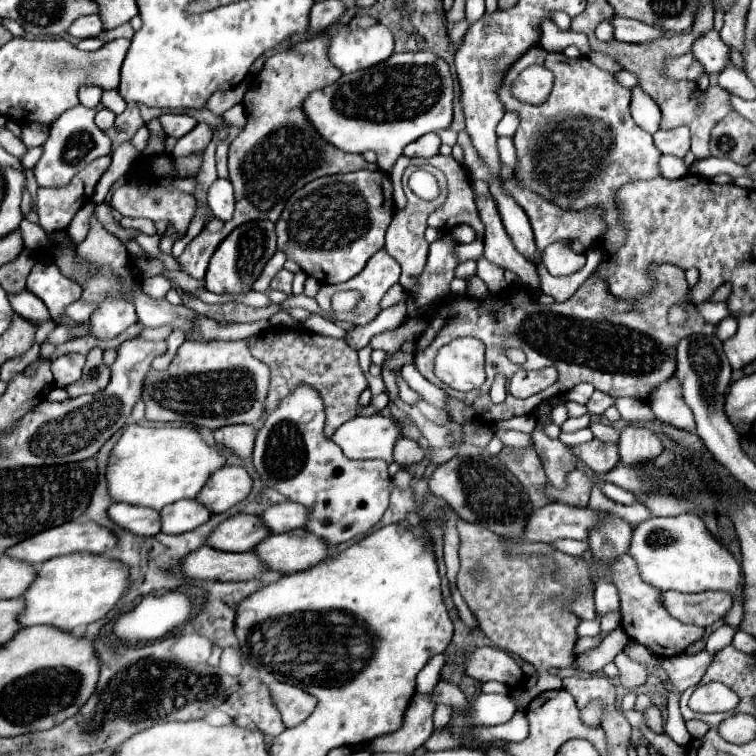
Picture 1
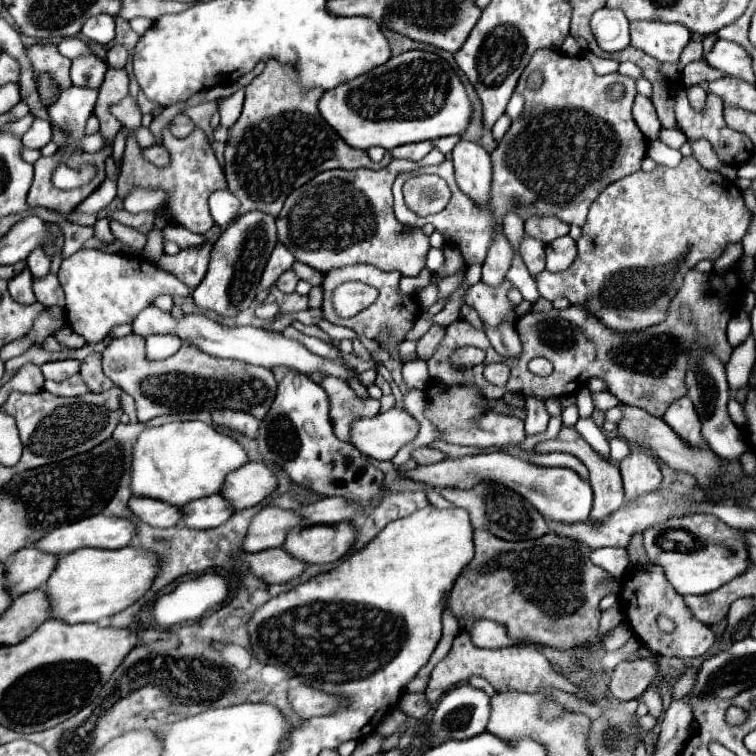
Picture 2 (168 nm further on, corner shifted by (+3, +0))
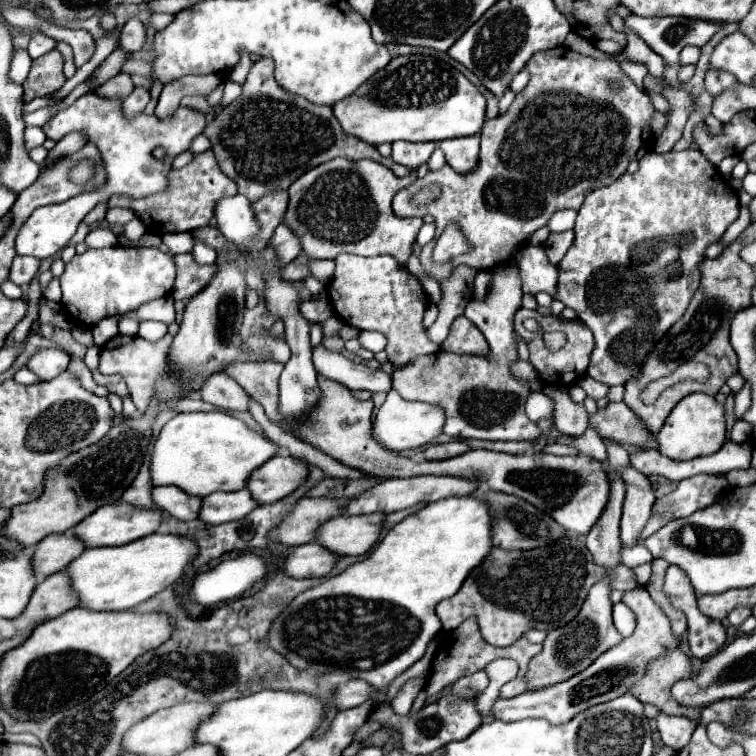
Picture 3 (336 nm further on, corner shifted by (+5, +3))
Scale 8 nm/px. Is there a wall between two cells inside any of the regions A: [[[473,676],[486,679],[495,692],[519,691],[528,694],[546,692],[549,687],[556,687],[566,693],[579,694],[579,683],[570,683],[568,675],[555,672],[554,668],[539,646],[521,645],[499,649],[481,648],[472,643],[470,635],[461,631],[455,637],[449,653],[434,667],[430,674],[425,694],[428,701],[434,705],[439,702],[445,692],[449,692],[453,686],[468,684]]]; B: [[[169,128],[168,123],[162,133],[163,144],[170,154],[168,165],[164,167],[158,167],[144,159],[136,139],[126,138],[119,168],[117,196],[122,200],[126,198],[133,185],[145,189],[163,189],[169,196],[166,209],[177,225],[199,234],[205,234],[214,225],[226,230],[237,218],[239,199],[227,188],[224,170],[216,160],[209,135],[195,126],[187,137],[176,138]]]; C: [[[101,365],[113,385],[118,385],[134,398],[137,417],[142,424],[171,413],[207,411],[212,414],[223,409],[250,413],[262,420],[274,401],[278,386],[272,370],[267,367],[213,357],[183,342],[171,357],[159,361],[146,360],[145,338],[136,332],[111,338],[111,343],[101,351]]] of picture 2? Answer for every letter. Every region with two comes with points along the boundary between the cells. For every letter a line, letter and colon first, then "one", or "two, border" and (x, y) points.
A: one
B: two, border (227, 188), (215, 190), (208, 197), (208, 210), (215, 224)
C: one

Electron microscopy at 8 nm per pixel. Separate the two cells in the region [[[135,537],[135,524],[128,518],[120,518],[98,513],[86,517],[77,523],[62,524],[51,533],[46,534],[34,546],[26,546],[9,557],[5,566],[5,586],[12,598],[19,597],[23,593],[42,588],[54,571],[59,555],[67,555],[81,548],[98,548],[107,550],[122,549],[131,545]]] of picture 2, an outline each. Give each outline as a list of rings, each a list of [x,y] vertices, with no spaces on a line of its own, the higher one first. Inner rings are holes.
[[[98,513],[91,517],[86,517],[77,523],[62,524],[51,533],[46,534],[37,543],[34,543],[35,549],[52,555],[67,555],[81,548],[98,548],[107,550],[122,549],[131,545],[135,537],[135,524],[128,518],[120,518]]]
[[[26,546],[9,557],[5,566],[5,586],[12,598],[42,588],[54,571],[58,556]]]

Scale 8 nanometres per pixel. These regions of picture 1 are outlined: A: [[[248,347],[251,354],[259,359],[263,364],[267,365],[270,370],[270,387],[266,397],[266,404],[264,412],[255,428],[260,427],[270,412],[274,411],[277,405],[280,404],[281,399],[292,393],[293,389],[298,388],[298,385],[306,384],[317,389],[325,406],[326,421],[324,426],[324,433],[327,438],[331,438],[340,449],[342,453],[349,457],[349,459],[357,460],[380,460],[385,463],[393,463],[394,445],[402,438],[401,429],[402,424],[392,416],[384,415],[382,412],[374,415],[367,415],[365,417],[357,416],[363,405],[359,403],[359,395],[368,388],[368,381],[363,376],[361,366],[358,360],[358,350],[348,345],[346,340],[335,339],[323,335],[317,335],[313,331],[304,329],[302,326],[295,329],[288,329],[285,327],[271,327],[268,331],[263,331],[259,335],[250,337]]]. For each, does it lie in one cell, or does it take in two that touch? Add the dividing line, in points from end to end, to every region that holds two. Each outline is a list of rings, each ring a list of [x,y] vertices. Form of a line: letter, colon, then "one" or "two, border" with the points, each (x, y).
A: two, border (356, 416), (346, 420), (329, 437)

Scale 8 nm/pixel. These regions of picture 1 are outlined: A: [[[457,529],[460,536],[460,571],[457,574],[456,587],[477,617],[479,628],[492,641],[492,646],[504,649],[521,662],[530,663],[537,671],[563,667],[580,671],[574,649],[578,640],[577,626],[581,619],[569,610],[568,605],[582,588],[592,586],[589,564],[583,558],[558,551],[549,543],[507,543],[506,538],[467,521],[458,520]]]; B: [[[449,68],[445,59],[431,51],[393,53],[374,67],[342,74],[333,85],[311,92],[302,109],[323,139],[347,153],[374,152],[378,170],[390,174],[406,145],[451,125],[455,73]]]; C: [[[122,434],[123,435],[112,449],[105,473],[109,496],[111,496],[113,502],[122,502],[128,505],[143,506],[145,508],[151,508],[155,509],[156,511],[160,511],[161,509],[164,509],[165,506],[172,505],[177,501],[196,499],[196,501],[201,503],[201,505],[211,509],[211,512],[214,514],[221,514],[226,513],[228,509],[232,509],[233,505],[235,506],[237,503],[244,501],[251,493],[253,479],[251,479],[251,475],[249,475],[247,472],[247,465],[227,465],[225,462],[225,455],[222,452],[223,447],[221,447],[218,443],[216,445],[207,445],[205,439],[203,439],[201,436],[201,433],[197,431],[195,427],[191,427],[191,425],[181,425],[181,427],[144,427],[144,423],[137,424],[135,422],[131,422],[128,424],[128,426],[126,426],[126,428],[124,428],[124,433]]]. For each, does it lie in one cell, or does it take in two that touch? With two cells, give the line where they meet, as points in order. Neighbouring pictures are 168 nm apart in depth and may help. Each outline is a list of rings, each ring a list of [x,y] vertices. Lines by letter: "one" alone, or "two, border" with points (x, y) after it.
A: one
B: one
C: two, border (225, 464), (206, 481), (196, 495), (196, 498)

